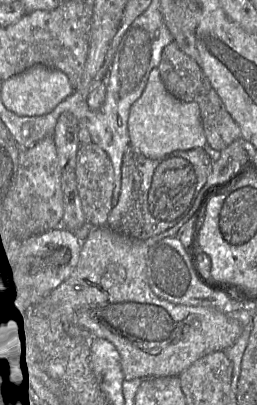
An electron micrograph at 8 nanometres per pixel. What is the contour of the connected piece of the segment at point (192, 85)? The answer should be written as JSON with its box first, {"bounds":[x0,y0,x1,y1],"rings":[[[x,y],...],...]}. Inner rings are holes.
{"bounds":[158,42,241,151],"rings":[[[176,42],[168,44],[163,49],[158,69],[161,79],[171,95],[183,102],[198,104],[208,145],[214,150],[221,151],[232,142],[241,139],[240,127],[226,110],[207,76],[194,59],[180,50]]]}

